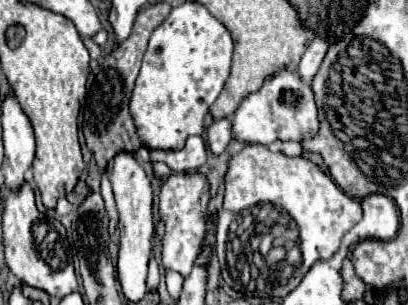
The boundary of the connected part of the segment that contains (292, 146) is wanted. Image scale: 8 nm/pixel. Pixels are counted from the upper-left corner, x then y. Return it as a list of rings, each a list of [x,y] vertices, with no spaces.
[[[281,140],[273,142],[273,144],[269,146],[269,150],[273,150],[273,152],[283,152],[285,156],[301,156],[301,152],[303,152],[303,148],[301,148],[299,142],[281,142]]]

